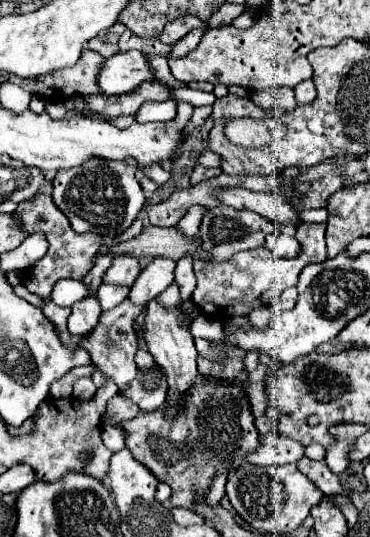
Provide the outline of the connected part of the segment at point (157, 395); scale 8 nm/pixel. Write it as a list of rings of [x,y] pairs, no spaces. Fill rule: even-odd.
[[[143,372],[137,374],[137,378],[131,382],[129,390],[125,390],[123,396],[129,396],[143,412],[153,412],[153,410],[161,408],[163,402],[165,402],[165,396],[167,396],[167,378],[165,378],[165,374],[161,372],[159,388],[153,390],[153,392],[149,392],[149,390],[145,390],[145,388],[141,386],[141,376],[143,376]]]

